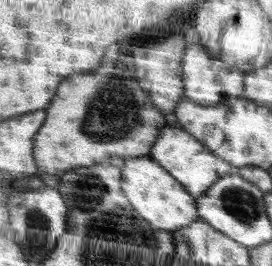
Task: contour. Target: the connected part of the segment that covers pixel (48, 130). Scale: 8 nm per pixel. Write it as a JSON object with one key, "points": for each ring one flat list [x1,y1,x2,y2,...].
{"points":[[107,56,99,72,71,76,71,80,59,88,55,108,51,106,47,110,46,123,36,139,34,153,43,176,49,179,51,172,63,174,67,170,108,162,111,156,124,160,151,156,169,122,166,113,142,87,135,68,127,69,127,63]]}

